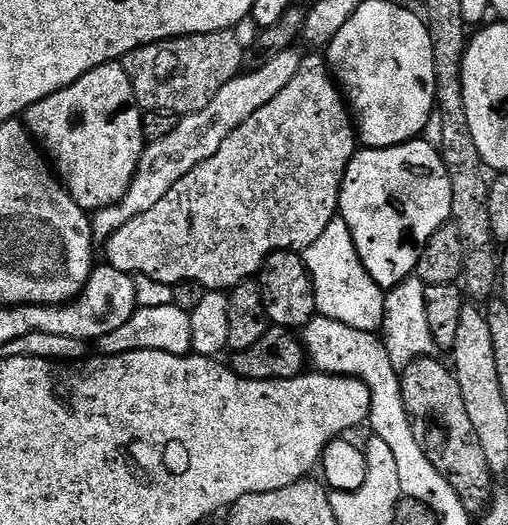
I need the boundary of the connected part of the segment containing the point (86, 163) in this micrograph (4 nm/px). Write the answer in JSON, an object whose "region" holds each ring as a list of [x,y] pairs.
{"region":[[[112,62],[85,73],[77,82],[49,94],[49,98],[41,98],[41,102],[27,109],[25,123],[28,132],[35,137],[35,143],[53,161],[54,171],[77,206],[84,210],[98,210],[117,203],[133,182],[145,147],[143,113],[133,94],[129,74],[122,63]]]}

